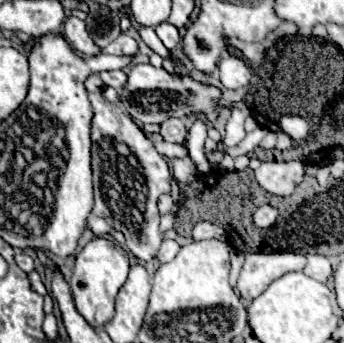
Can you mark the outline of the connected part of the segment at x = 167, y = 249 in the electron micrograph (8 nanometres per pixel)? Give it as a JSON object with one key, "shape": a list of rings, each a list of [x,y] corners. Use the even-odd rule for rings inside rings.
{"shape":[[[164,241],[164,243],[162,243],[162,247],[160,247],[158,257],[160,257],[160,261],[162,261],[162,263],[166,263],[166,261],[170,261],[170,259],[176,255],[176,251],[178,251],[176,241]]]}

